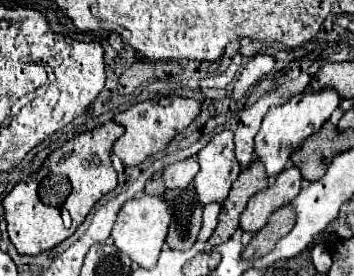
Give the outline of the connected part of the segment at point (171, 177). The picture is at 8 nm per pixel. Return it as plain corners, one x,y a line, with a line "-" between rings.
184,159
184,161
176,161
172,165
168,165
164,169
164,183
168,189
184,189
188,187
188,183
196,177
198,173
198,161
196,159

